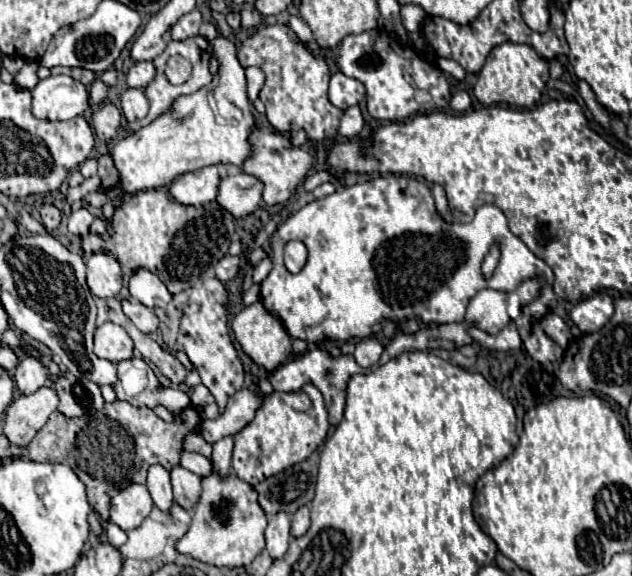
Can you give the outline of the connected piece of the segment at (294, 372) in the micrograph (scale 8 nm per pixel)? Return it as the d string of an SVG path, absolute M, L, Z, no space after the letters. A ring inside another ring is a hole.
M311 350L305 352L301 356L291 358L287 364L283 364L281 368L277 368L273 372L271 384L277 392L297 392L301 390L301 386L307 384L307 380L311 380L311 384L323 394L325 398L325 406L329 415L329 422L331 426L337 426L343 418L345 409L346 385L349 378L357 374L357 372L367 372L367 368L361 368L353 356L339 356L339 358L331 358L325 350ZM337 364L337 366L335 366ZM343 364L343 366L341 366Z

